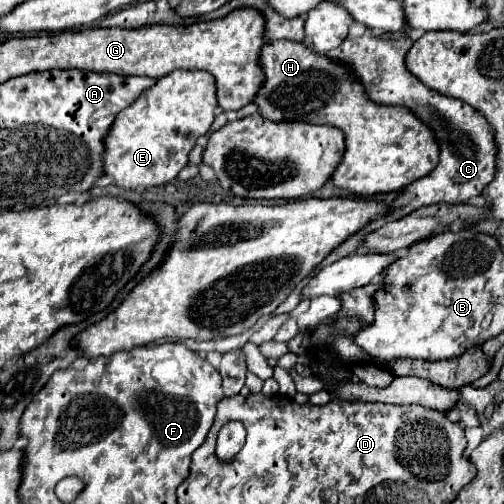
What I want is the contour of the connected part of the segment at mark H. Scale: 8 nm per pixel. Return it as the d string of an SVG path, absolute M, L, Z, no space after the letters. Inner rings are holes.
M290 40L268 42L260 52L260 68L266 78L252 100L260 116L272 122L300 120L328 124L344 132L346 152L330 178L332 186L370 198L400 192L436 166L440 150L436 150L436 140L428 126L412 118L402 106L370 106L356 78L338 62L316 54L310 46Z

